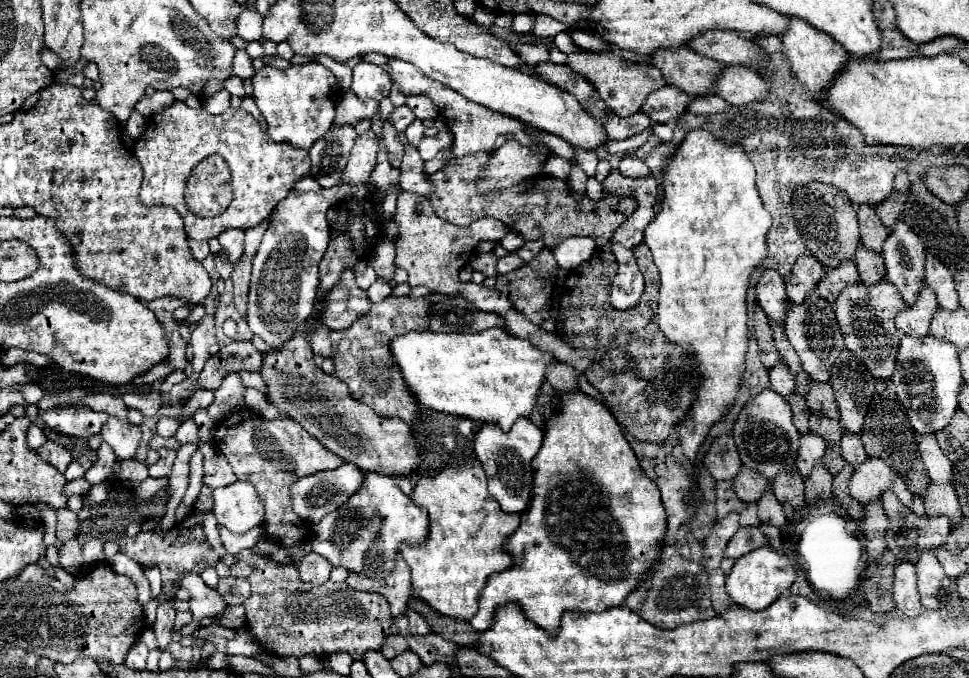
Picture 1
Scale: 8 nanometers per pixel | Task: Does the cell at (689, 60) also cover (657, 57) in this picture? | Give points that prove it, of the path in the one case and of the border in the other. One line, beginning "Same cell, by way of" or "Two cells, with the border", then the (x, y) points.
Same cell, by way of (668, 56)

